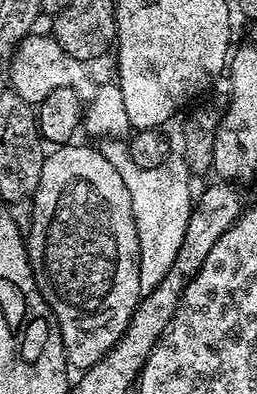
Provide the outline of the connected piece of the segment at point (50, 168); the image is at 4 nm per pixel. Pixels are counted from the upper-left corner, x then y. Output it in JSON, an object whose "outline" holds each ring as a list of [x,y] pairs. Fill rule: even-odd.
{"outline":[[[58,145],[53,148],[54,151],[45,156],[42,160],[42,172],[40,173],[40,185],[36,189],[32,200],[34,212],[30,215],[30,231],[25,236],[26,252],[30,258],[32,265],[32,273],[36,285],[40,289],[40,293],[44,297],[46,304],[52,309],[52,313],[58,322],[60,329],[60,337],[64,345],[64,353],[66,354],[67,364],[71,368],[85,369],[96,365],[96,361],[100,361],[112,348],[116,345],[116,341],[124,333],[124,329],[128,325],[128,321],[132,317],[132,313],[138,308],[138,301],[143,296],[142,281],[142,254],[140,253],[140,241],[138,240],[138,230],[136,229],[136,221],[132,217],[132,197],[128,197],[128,187],[124,185],[124,179],[120,177],[120,173],[116,173],[116,165],[112,165],[112,161],[108,161],[108,157],[104,157],[101,153],[96,153],[90,147],[74,147],[75,145]]]}

